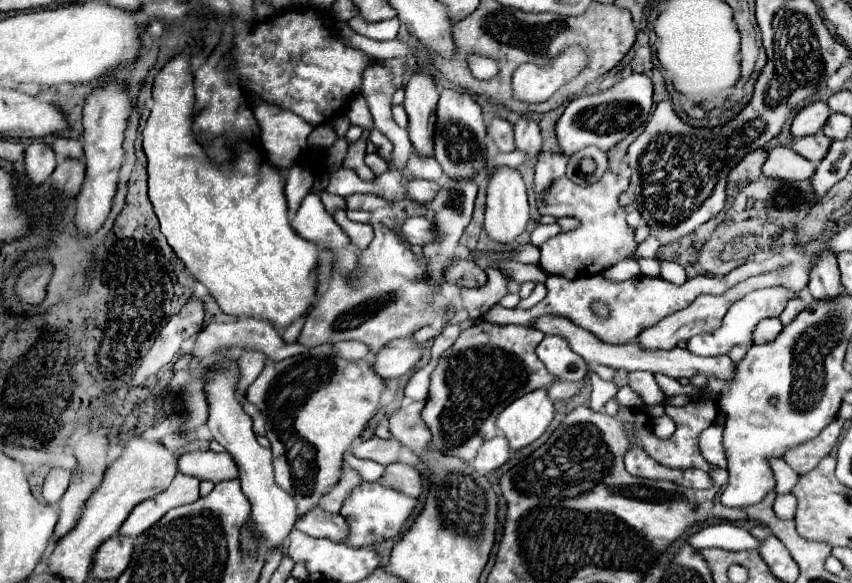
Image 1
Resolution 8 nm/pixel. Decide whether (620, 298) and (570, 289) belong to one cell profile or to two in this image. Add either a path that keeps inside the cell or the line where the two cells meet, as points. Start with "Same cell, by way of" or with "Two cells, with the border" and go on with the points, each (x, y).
Same cell, by way of (618, 303), (602, 292)

